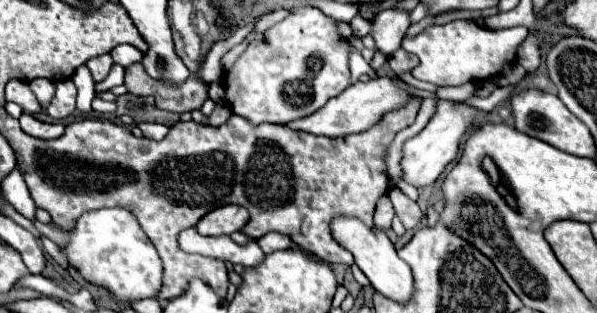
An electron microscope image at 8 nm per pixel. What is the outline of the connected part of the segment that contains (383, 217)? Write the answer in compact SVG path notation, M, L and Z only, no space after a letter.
M384 194L378 204L376 204L376 214L374 214L374 226L382 228L382 230L388 230L392 226L392 218L394 218L394 208L392 208L392 202L390 198Z

